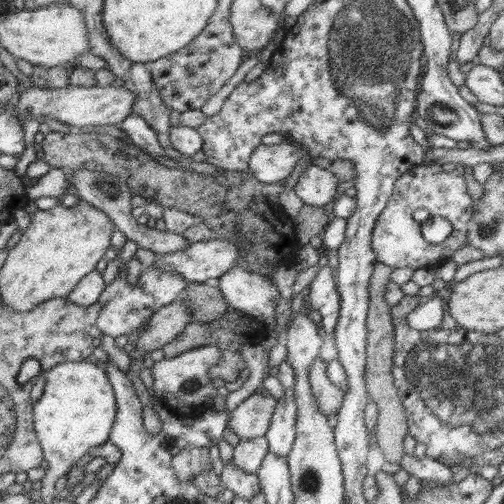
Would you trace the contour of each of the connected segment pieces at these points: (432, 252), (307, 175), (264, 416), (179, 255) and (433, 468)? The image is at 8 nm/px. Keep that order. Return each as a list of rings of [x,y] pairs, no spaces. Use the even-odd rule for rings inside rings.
[[[447,164],[442,167],[418,165],[411,171],[398,177],[390,201],[386,204],[386,208],[382,210],[382,213],[380,213],[380,216],[376,219],[374,228],[372,229],[371,247],[376,254],[377,261],[392,267],[392,269],[429,268],[435,270],[442,263],[449,261],[450,256],[454,254],[455,250],[469,245],[467,241],[467,224],[472,213],[474,213],[474,202],[472,202],[472,198],[467,194],[464,169],[465,167],[460,164]],[[418,209],[428,210],[430,215],[441,216],[448,220],[452,225],[451,236],[446,238],[446,240],[442,241],[440,244],[426,242],[420,234],[421,223],[418,223],[418,221],[412,217],[412,213]]]
[[[314,161],[298,177],[293,189],[304,205],[324,207],[332,202],[339,185],[339,179],[334,173],[328,169],[324,170],[322,162]]]
[[[260,391],[255,392],[232,410],[227,427],[242,440],[265,436],[276,404],[277,400],[271,395],[263,396]]]
[[[223,238],[190,243],[181,251],[158,255],[156,265],[170,267],[182,275],[190,284],[205,283],[211,278],[218,278],[236,268],[240,256],[237,244]]]
[[[404,453],[402,457],[401,468],[421,480],[434,480],[442,483],[449,482],[454,474],[450,465],[442,464],[435,458],[428,456],[418,458],[414,454],[408,453]]]

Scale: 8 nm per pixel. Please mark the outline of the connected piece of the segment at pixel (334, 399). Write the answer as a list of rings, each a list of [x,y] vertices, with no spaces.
[[[316,357],[309,366],[308,380],[320,412],[333,421],[342,408],[345,391],[328,378],[326,367],[327,364]]]

